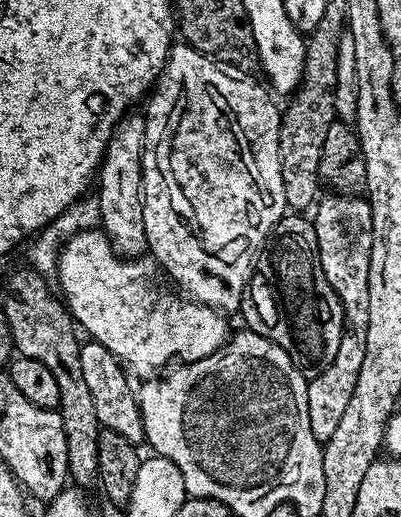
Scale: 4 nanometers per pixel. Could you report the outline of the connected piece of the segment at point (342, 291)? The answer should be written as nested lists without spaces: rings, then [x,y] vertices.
[[[331,196],[318,199],[314,207],[313,225],[317,236],[317,252],[321,260],[321,272],[339,297],[343,306],[343,335],[333,364],[325,368],[307,384],[309,400],[309,428],[320,444],[327,442],[337,429],[337,423],[345,413],[345,407],[357,388],[357,372],[365,360],[365,336],[369,324],[369,256],[373,248],[373,220],[371,204],[363,196]]]

